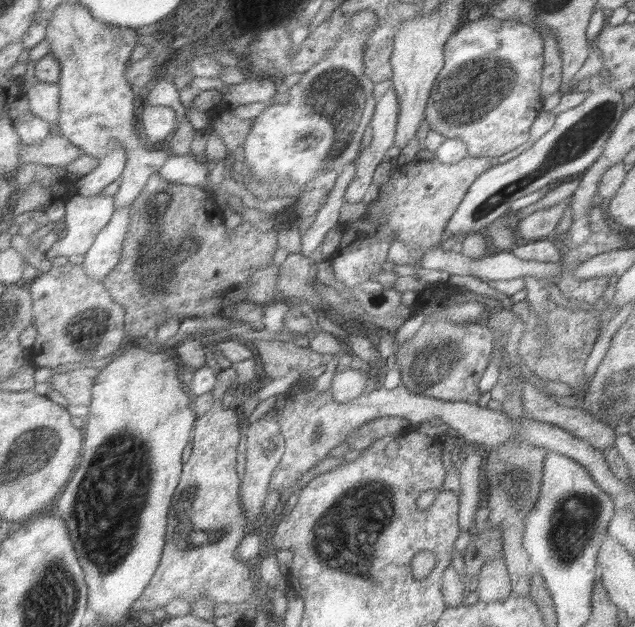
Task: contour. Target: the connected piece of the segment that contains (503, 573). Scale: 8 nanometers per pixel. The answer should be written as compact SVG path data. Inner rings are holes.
M506 558L488 560L486 568L482 568L478 576L478 594L486 604L508 600L508 596L514 594L514 580Z

